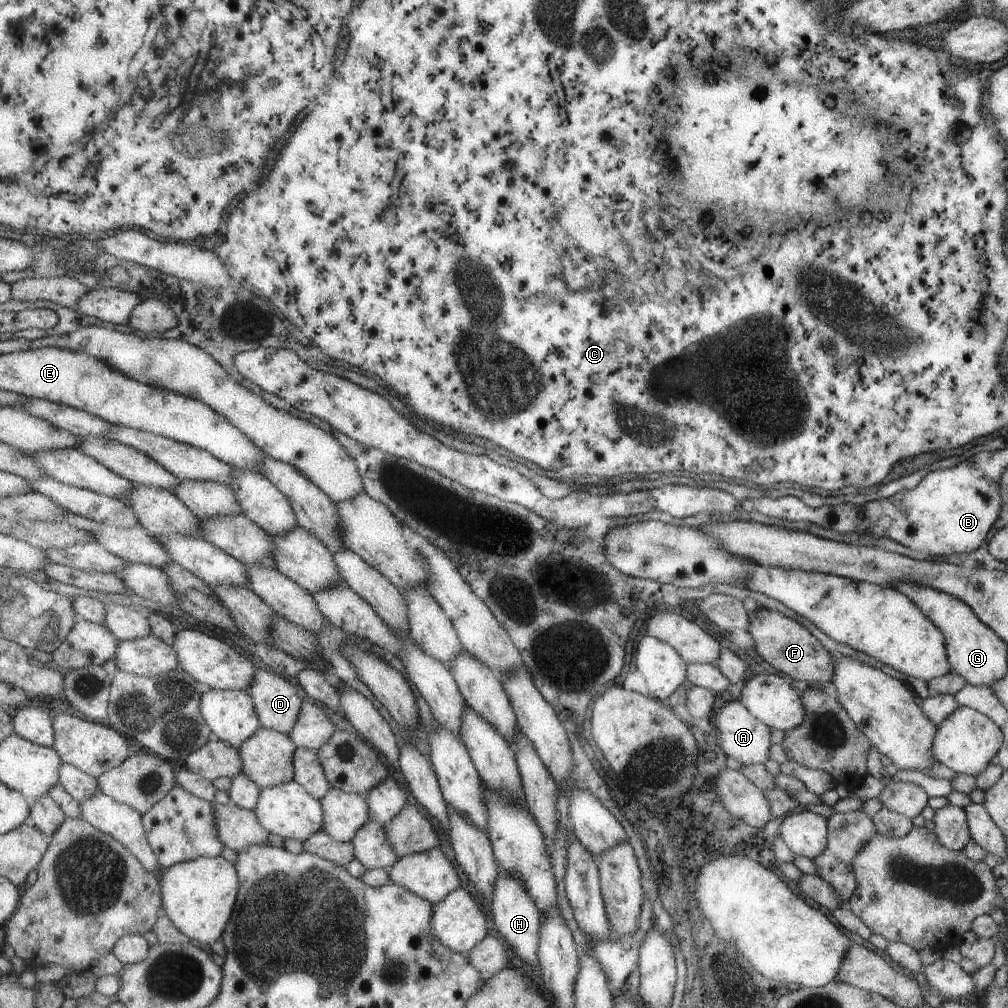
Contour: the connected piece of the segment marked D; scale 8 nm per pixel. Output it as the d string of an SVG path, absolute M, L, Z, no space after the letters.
M261 664L247 692L255 702L255 710L263 727L290 734L301 716L305 702L293 682L287 682L285 676Z

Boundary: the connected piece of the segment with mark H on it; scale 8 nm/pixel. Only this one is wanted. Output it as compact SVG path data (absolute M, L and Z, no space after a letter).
M500 872L495 882L495 896L491 906L493 922L497 932L511 946L517 958L521 958L523 964L529 966L540 966L539 947L541 946L541 910L535 906L533 898L529 896L527 888L523 886L523 880L519 876Z

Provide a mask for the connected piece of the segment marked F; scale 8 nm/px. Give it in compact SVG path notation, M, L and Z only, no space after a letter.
M757 607L747 614L747 620L749 620L749 626L746 631L754 642L753 650L775 670L787 674L795 681L803 680L812 686L831 680L835 670L833 657L803 626L780 612L763 607Z

